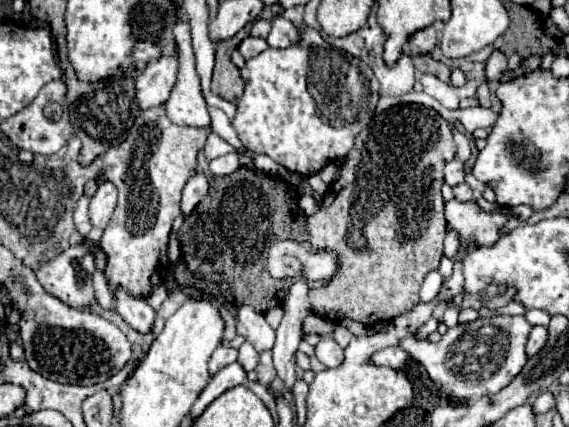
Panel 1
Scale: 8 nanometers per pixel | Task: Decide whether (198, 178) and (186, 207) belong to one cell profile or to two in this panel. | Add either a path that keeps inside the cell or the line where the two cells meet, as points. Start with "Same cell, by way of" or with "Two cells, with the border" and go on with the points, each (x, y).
Same cell, by way of (189, 191)

